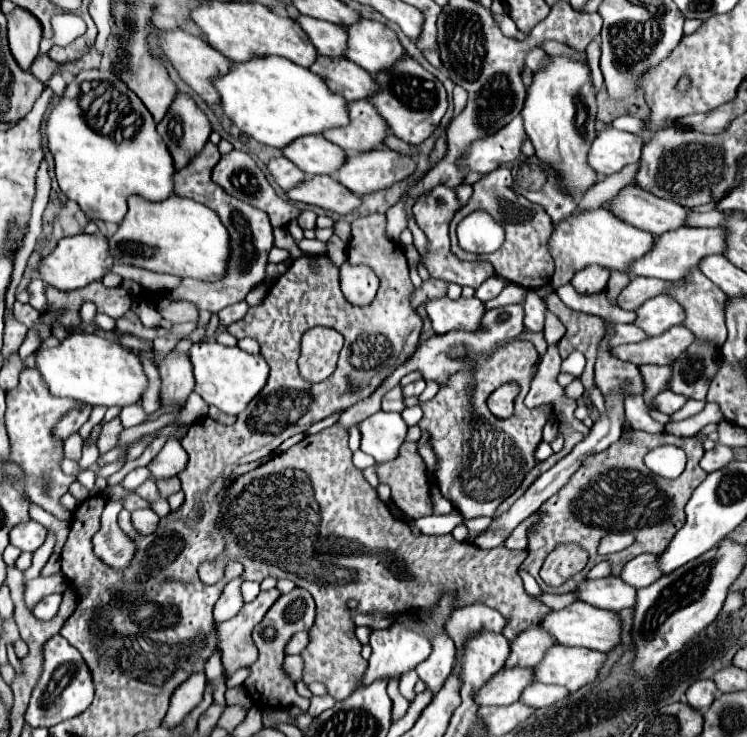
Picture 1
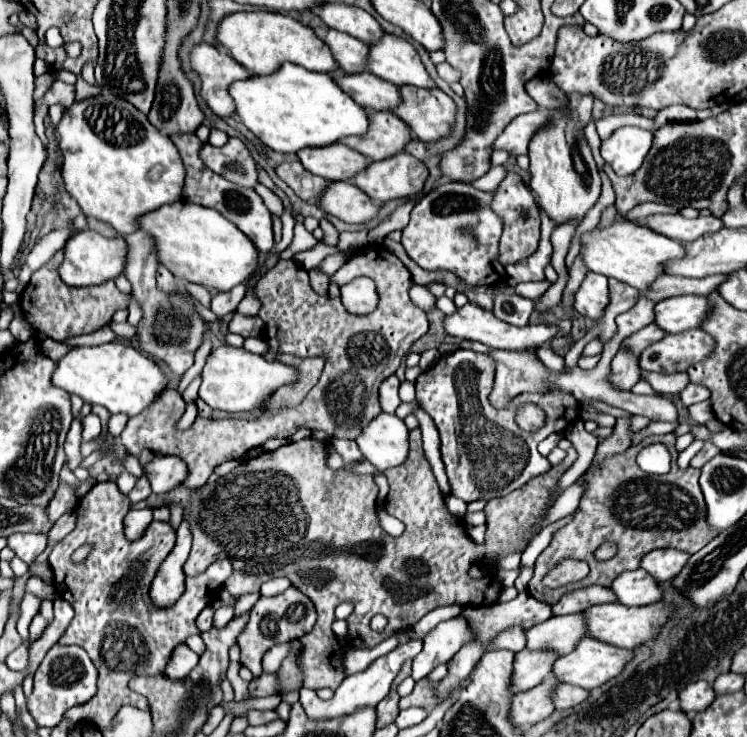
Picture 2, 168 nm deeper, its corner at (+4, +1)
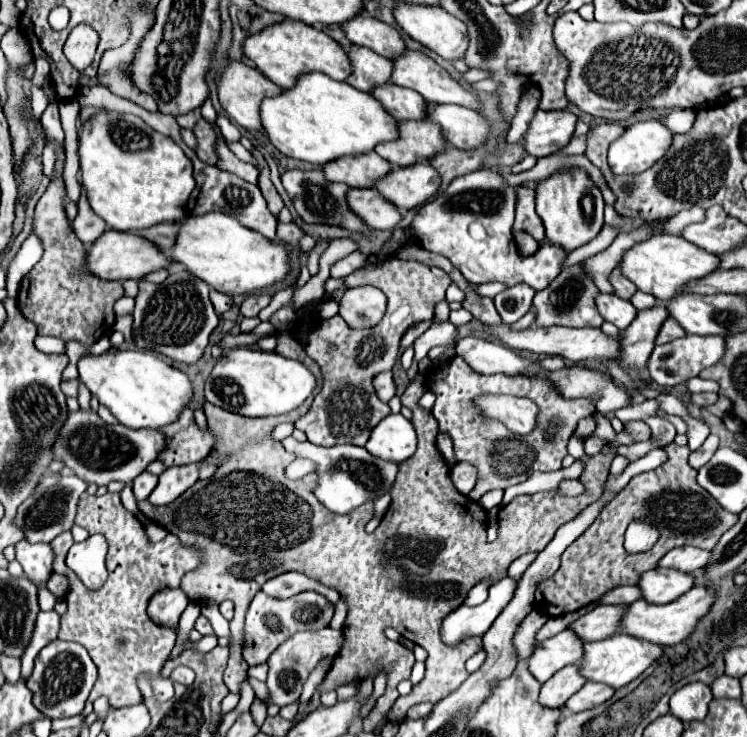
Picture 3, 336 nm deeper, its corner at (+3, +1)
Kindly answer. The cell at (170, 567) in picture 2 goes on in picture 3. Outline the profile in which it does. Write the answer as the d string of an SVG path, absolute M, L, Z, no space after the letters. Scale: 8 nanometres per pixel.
M166 588L162 592L158 592L150 604L148 604L148 616L164 628L170 628L174 632L178 632L178 620L180 620L180 614L184 612L184 608L188 606L188 598L184 596L184 592L180 588L172 590L172 588Z

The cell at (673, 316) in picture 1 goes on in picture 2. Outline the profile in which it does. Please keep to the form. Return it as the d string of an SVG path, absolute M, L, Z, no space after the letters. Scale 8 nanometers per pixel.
M673 296L655 304L655 324L669 334L697 328L705 314L705 296Z

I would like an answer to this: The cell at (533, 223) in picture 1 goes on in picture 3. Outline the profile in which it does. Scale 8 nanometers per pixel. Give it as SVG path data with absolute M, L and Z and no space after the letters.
M526 186L518 188L518 206L516 206L514 230L526 230L540 242L540 240L544 240L544 226L542 226L540 216L534 210L534 198L536 198L534 190L530 190Z

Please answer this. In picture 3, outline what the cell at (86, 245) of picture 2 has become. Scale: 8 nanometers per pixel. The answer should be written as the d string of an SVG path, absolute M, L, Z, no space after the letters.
M106 230L90 248L86 256L86 266L88 270L104 280L128 280L128 278L144 278L146 274L160 270L160 268L170 268L174 260L166 256L156 244L144 240L138 234L132 232L118 232L118 230Z

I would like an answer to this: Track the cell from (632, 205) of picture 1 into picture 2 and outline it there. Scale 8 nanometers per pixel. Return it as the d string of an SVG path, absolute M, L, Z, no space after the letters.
M653 214L645 218L645 226L671 240L687 242L721 230L723 222L715 216L699 216L695 220L689 220L689 218L683 218L681 214Z

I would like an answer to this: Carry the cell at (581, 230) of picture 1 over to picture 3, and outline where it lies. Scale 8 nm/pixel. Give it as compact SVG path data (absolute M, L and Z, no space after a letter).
M654 234L646 242L636 244L630 248L622 260L620 268L626 278L630 278L638 290L652 294L660 302L668 302L672 296L680 294L680 288L684 288L692 280L700 280L708 276L712 270L718 268L718 256L706 252L704 248L680 238L680 236L668 236L668 234Z

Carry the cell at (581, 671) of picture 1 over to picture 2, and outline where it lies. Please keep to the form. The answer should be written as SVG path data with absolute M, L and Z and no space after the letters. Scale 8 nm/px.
M581 638L573 652L569 652L567 656L559 656L555 660L553 674L559 682L567 682L567 684L575 684L579 688L591 690L591 688L597 688L597 686L605 684L613 676L617 676L621 672L621 668L631 660L631 656L633 656L631 650L615 648L611 644L603 644L603 642L597 642L593 638Z

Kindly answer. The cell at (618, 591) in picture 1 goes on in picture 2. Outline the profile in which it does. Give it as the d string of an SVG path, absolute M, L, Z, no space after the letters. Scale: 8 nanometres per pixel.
M633 570L619 574L609 586L619 604L625 606L647 606L661 598L661 588L655 578L645 570Z

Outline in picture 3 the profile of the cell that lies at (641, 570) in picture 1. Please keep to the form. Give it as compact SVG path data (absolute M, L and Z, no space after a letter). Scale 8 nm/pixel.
M682 546L682 548L670 550L660 560L660 566L676 568L682 572L694 572L698 568L704 568L710 562L710 558L712 558L712 552L708 552L708 550L694 548L694 546Z

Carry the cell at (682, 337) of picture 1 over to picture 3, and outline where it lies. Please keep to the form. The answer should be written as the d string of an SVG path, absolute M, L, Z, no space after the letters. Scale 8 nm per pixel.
M688 334L680 340L672 340L668 344L656 346L650 360L648 360L648 370L650 370L650 376L656 384L660 384L664 388L666 386L676 386L676 384L682 384L682 382L698 376L704 368L710 368L716 362L720 362L724 352L726 352L726 340L724 338Z

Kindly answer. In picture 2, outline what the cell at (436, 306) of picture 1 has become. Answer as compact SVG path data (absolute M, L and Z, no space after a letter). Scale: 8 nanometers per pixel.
M465 304L463 308L457 308L453 314L445 316L443 328L447 334L461 338L461 340L473 340L473 342L483 342L491 348L499 350L523 350L523 348L539 348L541 344L549 342L555 334L557 328L549 324L531 324L527 328L515 328L511 324L503 324L501 320L495 320L491 310L485 310L477 304Z

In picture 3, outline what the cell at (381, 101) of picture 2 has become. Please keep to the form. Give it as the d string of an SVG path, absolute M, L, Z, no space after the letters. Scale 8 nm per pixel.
M384 84L372 90L372 94L382 102L382 106L394 116L398 116L398 122L406 120L426 120L428 116L428 104L422 100L422 96L414 90L396 86L396 84Z

